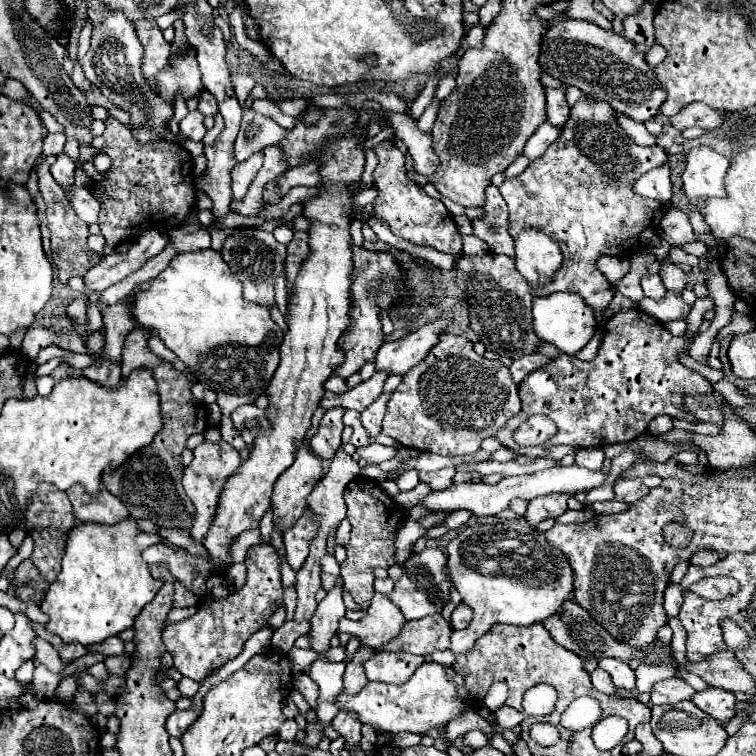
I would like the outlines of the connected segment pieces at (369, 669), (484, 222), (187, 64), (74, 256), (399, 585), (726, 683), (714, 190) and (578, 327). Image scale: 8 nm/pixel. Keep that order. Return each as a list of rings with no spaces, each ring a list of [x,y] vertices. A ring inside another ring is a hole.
[[[377,652],[365,662],[365,674],[369,680],[403,684],[425,662],[423,656],[405,652]]]
[[[497,186],[487,188],[487,204],[485,204],[485,218],[473,220],[473,234],[489,244],[489,250],[495,254],[505,254],[515,258],[513,238],[507,232],[507,204]]]
[[[189,48],[177,54],[175,58],[171,58],[169,70],[163,70],[161,74],[157,74],[155,86],[159,94],[171,102],[175,100],[179,90],[183,92],[185,98],[201,92],[203,84],[201,84],[201,74],[199,74],[199,64],[195,60],[195,52]]]
[[[45,162],[39,166],[39,190],[41,190],[41,196],[47,204],[45,214],[47,214],[47,228],[49,228],[49,236],[51,236],[53,264],[57,268],[59,280],[66,284],[71,276],[85,276],[85,272],[89,268],[93,268],[93,264],[97,264],[97,260],[101,260],[101,256],[89,250],[89,246],[87,246],[89,228],[73,212],[69,200],[65,200],[63,188],[55,184],[55,180],[51,178],[51,172],[49,172],[49,164],[45,164]]]
[[[425,548],[423,552],[413,554],[403,564],[403,576],[395,582],[389,600],[401,610],[405,620],[417,620],[429,614],[439,614],[445,608],[445,604],[449,602],[449,580],[443,574],[445,564],[447,558],[443,552],[439,552],[439,548]]]
[[[731,650],[711,654],[699,662],[689,662],[689,660],[685,662],[687,672],[697,674],[699,678],[703,678],[711,686],[717,686],[717,688],[723,688],[729,692],[753,694],[755,680],[739,666],[741,664],[737,662],[737,658],[733,656]]]
[[[697,146],[687,154],[687,166],[683,172],[683,190],[687,198],[697,196],[719,196],[725,198],[723,178],[727,174],[729,160],[725,156],[713,152],[707,146]],[[719,178],[719,188],[717,188]]]
[[[549,294],[535,298],[533,302],[533,328],[535,334],[541,336],[541,340],[555,344],[565,354],[579,352],[595,334],[597,322],[593,308],[583,300],[583,296],[577,294]]]

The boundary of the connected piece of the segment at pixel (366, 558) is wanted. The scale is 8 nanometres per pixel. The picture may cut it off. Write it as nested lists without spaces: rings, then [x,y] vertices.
[[[363,476],[353,479],[345,490],[347,504],[347,520],[351,522],[351,542],[347,550],[347,560],[341,564],[341,576],[345,582],[345,590],[353,596],[361,610],[369,608],[369,600],[373,598],[373,570],[389,568],[395,562],[395,536],[403,526],[407,514],[401,504],[397,504],[378,483]]]

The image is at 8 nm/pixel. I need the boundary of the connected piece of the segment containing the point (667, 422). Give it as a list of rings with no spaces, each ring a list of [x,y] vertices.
[[[657,416],[657,418],[651,420],[647,432],[653,434],[653,436],[663,436],[663,434],[667,434],[671,428],[673,428],[671,418],[667,418],[667,416]]]

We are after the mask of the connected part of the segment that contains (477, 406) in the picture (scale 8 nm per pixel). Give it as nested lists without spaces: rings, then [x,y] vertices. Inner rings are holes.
[[[443,334],[427,358],[403,376],[403,382],[387,404],[381,432],[401,446],[419,452],[463,456],[479,450],[487,436],[495,436],[519,412],[521,400],[509,368],[475,354],[473,344],[465,336]]]

